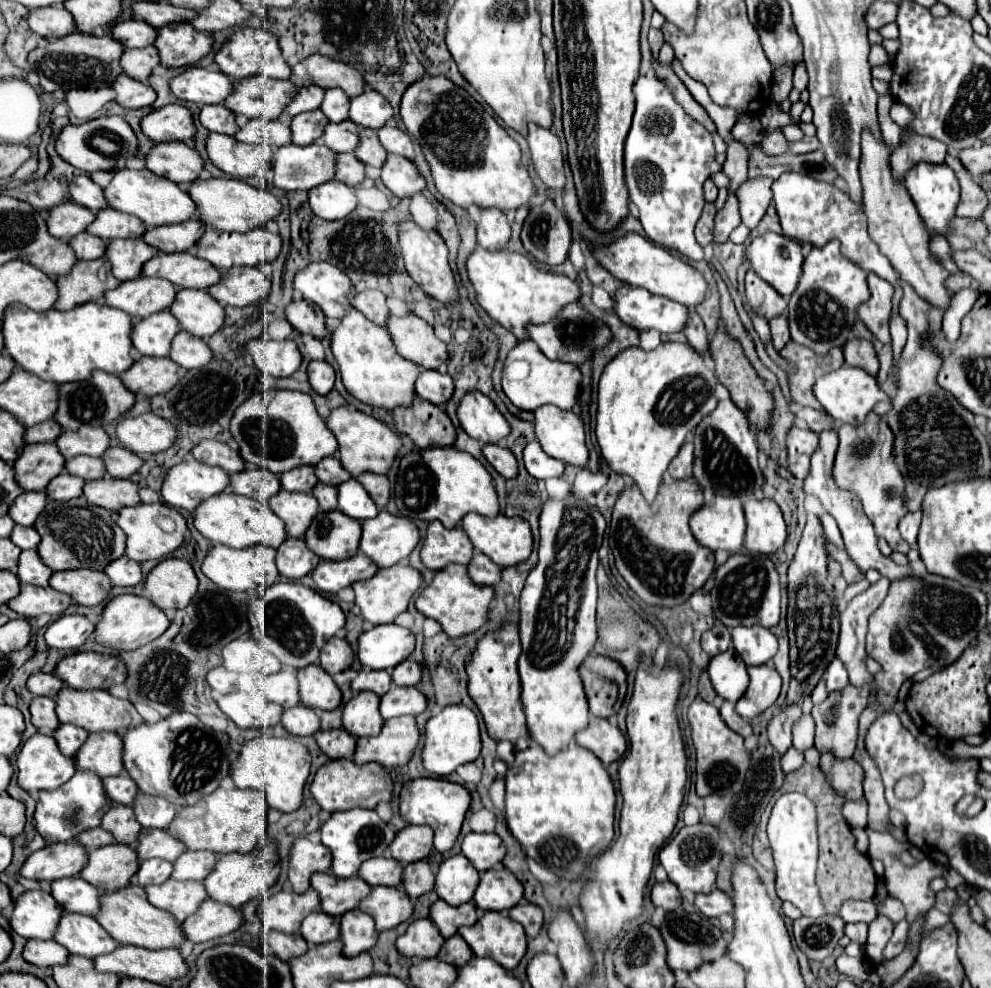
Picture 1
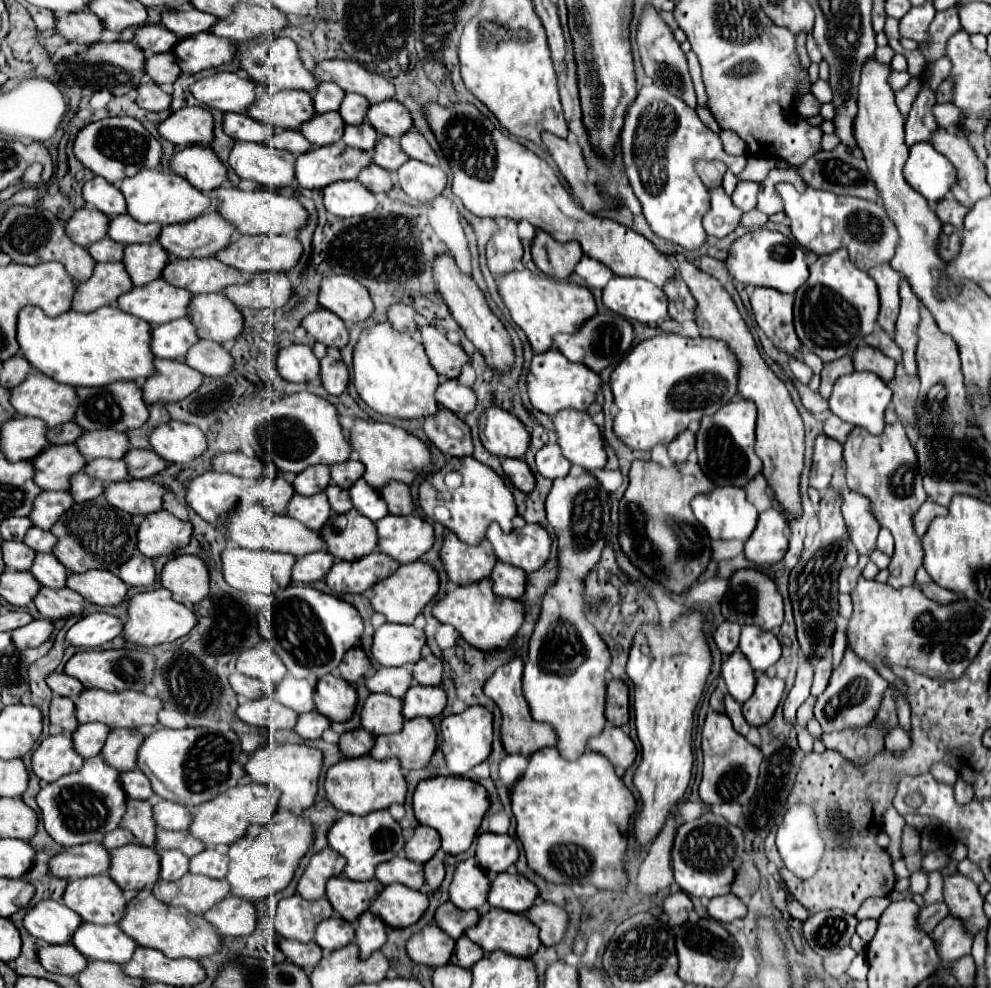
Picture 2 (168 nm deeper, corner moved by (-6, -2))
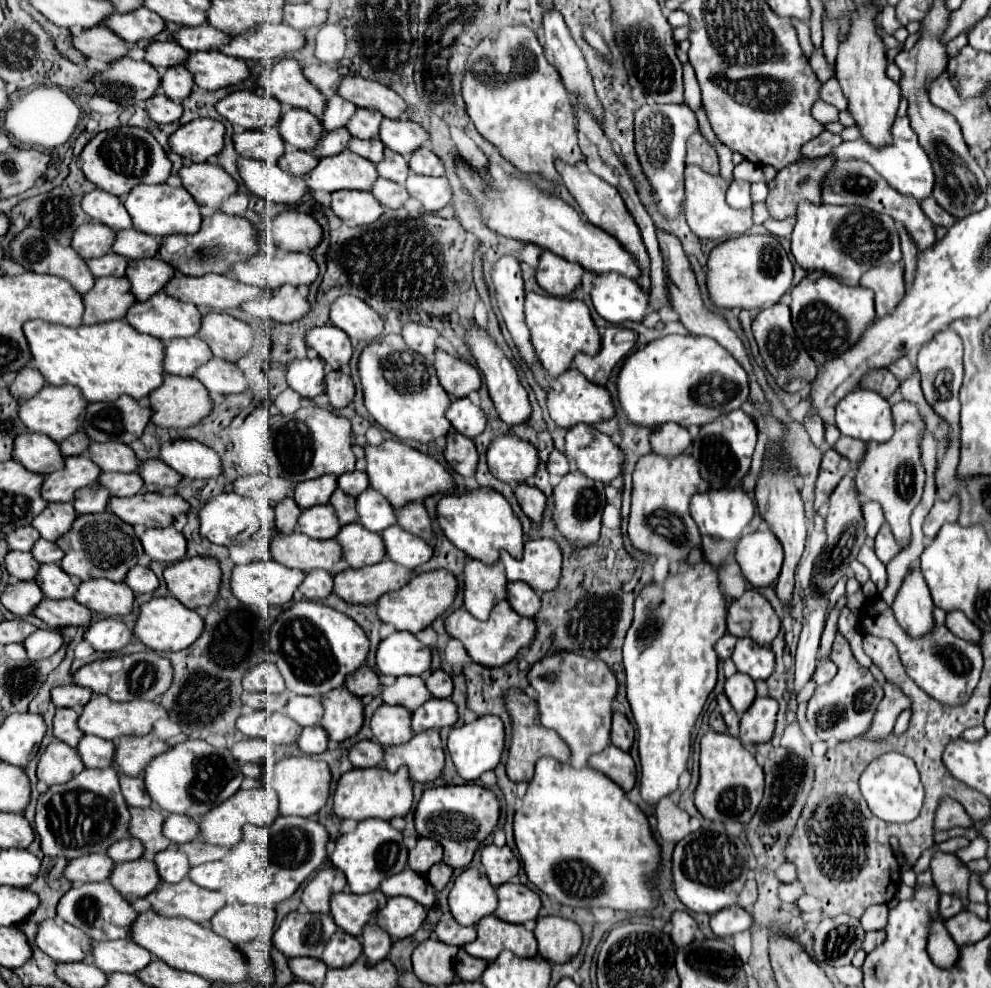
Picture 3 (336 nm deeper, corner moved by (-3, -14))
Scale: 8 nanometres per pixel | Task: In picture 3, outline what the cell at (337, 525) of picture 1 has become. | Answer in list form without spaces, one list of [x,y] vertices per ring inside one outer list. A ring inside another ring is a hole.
[[[358,522],[342,526],[336,540],[342,544],[344,558],[352,568],[378,564],[386,558],[386,548],[382,548],[382,536],[362,528],[362,524]]]

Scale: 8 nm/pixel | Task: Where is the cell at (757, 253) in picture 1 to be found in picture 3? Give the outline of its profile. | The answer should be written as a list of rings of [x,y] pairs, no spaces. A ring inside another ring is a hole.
[[[742,234],[716,244],[708,254],[706,286],[708,296],[716,308],[724,310],[756,310],[768,308],[790,290],[792,262],[782,244],[772,234]]]

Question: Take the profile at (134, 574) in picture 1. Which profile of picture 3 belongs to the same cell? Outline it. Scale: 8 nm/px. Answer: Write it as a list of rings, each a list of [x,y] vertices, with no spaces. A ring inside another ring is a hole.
[[[134,566],[126,580],[124,580],[134,594],[144,594],[144,592],[154,592],[158,588],[158,578],[156,574],[150,570],[150,568],[144,568],[144,566]]]

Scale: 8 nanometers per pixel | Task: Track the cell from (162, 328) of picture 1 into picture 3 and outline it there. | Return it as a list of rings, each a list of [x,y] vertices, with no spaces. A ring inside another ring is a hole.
[[[198,336],[192,338],[174,338],[166,342],[166,358],[164,370],[176,376],[194,376],[198,366],[212,360],[214,354],[210,352],[208,344],[202,342]]]

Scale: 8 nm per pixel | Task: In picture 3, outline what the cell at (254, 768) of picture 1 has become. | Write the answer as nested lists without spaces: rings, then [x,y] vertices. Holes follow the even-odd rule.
[[[300,756],[300,758],[282,758],[274,768],[272,778],[264,778],[264,784],[272,786],[278,792],[282,816],[314,816],[328,802],[330,780],[332,774],[326,762],[310,756]]]

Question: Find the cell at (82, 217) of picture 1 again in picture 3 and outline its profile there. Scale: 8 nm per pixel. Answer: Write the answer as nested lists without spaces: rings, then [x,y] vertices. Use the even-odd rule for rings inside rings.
[[[88,222],[88,224],[82,224],[74,232],[74,236],[72,236],[72,248],[84,260],[100,258],[100,256],[104,256],[104,254],[108,254],[112,250],[114,236],[116,236],[116,232],[110,230],[110,228],[106,228],[104,224],[100,224],[100,222]]]

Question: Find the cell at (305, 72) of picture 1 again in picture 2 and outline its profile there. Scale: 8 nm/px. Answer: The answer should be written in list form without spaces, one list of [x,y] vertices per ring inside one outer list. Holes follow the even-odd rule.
[[[349,60],[319,62],[313,70],[313,76],[321,82],[335,82],[345,92],[357,92],[365,96],[369,104],[393,98],[393,92],[395,92],[389,80],[385,80],[379,74],[367,72],[363,66]]]

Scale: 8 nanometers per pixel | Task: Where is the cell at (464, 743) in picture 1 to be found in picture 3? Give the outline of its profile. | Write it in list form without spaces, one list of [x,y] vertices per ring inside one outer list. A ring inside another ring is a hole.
[[[480,716],[472,724],[452,728],[452,732],[448,736],[448,752],[456,764],[458,774],[466,782],[474,782],[486,770],[494,770],[502,758],[502,752],[504,752],[504,738],[506,738],[504,722],[498,716]]]

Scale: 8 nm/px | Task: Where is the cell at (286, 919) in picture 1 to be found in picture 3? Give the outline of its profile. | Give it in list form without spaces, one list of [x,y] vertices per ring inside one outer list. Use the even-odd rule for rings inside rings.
[[[290,912],[274,934],[274,946],[286,956],[320,958],[326,942],[338,930],[330,914]]]

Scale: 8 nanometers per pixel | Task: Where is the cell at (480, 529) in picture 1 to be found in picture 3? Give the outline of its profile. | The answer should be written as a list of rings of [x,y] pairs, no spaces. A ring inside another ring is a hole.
[[[530,540],[524,546],[522,560],[512,558],[502,550],[502,564],[510,582],[526,582],[536,592],[544,594],[558,586],[562,572],[562,552],[554,540]]]

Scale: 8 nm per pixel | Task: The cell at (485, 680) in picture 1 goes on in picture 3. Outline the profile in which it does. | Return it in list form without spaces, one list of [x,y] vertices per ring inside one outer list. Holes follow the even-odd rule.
[[[508,690],[506,706],[512,716],[512,744],[506,762],[506,774],[512,782],[530,782],[534,776],[534,764],[542,756],[552,756],[560,762],[570,762],[570,748],[566,748],[566,742],[554,730],[540,724],[538,708],[536,708],[538,704],[528,694],[524,694],[522,690]]]

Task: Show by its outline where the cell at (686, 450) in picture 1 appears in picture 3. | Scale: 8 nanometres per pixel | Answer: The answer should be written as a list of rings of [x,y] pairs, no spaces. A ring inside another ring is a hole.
[[[662,424],[662,428],[656,428],[652,432],[650,444],[656,454],[678,456],[688,450],[688,446],[692,444],[692,436],[688,434],[686,428],[678,424]]]

